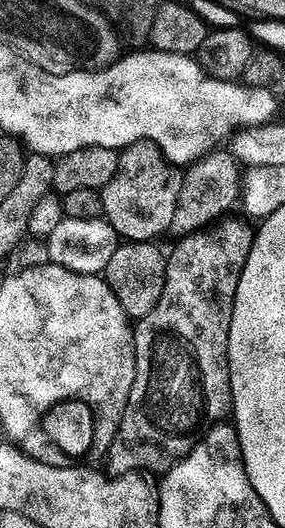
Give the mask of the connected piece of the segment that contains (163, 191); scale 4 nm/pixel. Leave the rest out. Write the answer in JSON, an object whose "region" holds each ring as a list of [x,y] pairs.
{"region":[[[140,140],[134,144],[128,144],[125,148],[120,149],[117,157],[117,169],[111,178],[111,182],[107,182],[107,186],[100,189],[103,210],[105,211],[103,219],[116,230],[122,241],[156,241],[161,238],[157,236],[163,235],[165,231],[168,233],[172,229],[175,210],[179,202],[181,177],[182,173],[166,160],[164,154],[151,141]]]}

